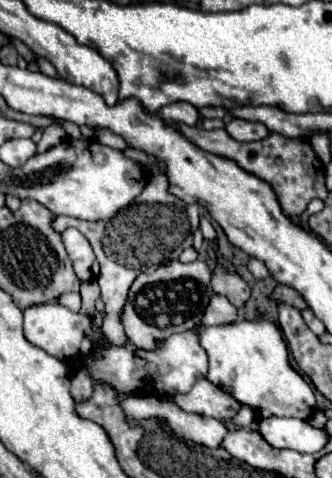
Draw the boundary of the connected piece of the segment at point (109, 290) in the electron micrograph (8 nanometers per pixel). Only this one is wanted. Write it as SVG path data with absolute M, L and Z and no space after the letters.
M164 172L158 174L158 178L152 178L144 192L134 200L134 204L126 210L122 210L112 222L86 222L70 216L56 216L52 220L52 228L56 232L62 232L70 226L78 228L90 242L96 252L96 258L100 262L100 278L98 284L102 288L102 298L106 302L104 310L104 324L102 324L102 336L106 342L112 342L116 346L122 346L126 342L124 328L120 326L120 310L126 302L128 288L134 282L134 278L140 272L148 272L150 268L156 268L164 262L176 260L182 250L192 246L192 234L196 230L196 224L192 222L194 216L200 220L200 204L188 206L180 198L168 192L168 176Z

